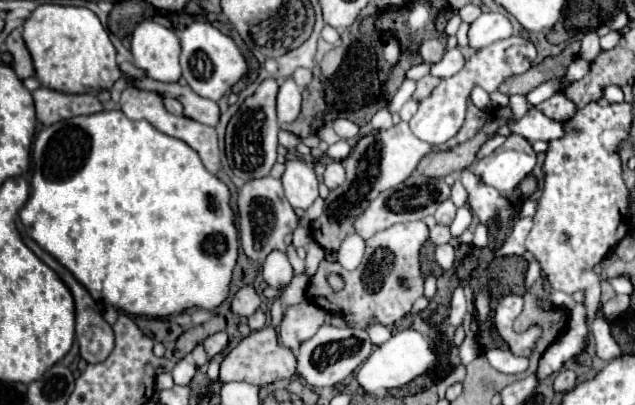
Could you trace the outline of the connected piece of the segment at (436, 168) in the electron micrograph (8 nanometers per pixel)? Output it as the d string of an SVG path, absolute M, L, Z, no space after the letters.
M480 130L476 134L476 138L464 142L464 144L458 144L454 146L452 150L446 150L446 152L430 152L426 154L422 160L420 160L420 166L418 166L418 172L428 176L428 178L442 178L442 176L448 176L452 172L460 172L468 166L474 164L476 160L476 152L480 150L480 146L490 138L488 132Z

